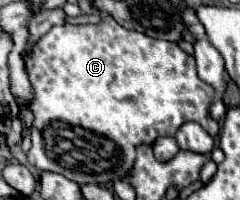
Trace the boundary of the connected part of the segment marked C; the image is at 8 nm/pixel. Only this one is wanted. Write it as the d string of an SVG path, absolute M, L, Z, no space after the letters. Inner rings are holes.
M103 16L103 20L99 24L63 24L63 26L55 26L49 34L45 34L33 48L31 56L29 56L29 62L27 62L27 76L33 84L33 90L35 90L35 100L31 104L31 112L33 112L33 126L31 126L31 150L29 150L29 162L33 166L37 166L39 170L45 170L45 172L57 172L57 174L63 174L65 178L77 182L77 184L109 184L109 182L115 182L115 180L123 180L125 176L129 176L129 172L133 170L133 164L135 164L135 148L141 146L141 144L147 144L147 146L153 146L153 142L161 136L173 136L185 122L199 122L203 126L203 130L207 130L213 138L219 134L219 124L209 118L209 108L211 108L211 102L215 100L215 90L201 82L199 76L197 76L197 68L195 68L195 58L185 54L175 42L165 42L165 40L155 40L155 38L149 38L141 32L135 32L135 30L127 30L123 28L121 24L117 24L113 20L113 16ZM53 122L65 122L69 124L71 128L81 128L83 132L91 134L93 140L87 140L85 134L83 134L83 140L93 144L93 146L83 146L83 148L75 148L73 146L73 140L69 148L61 148L61 138L53 138L51 134L47 134L47 128L53 124Z

